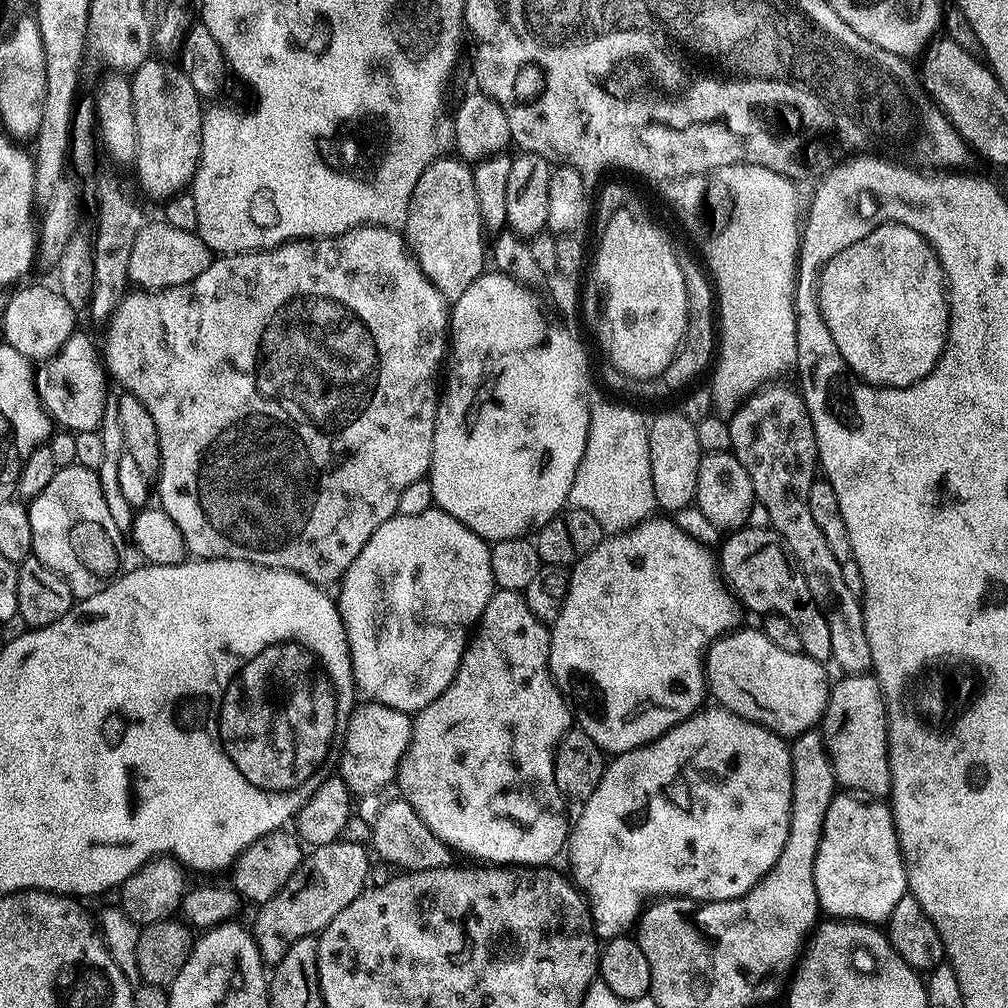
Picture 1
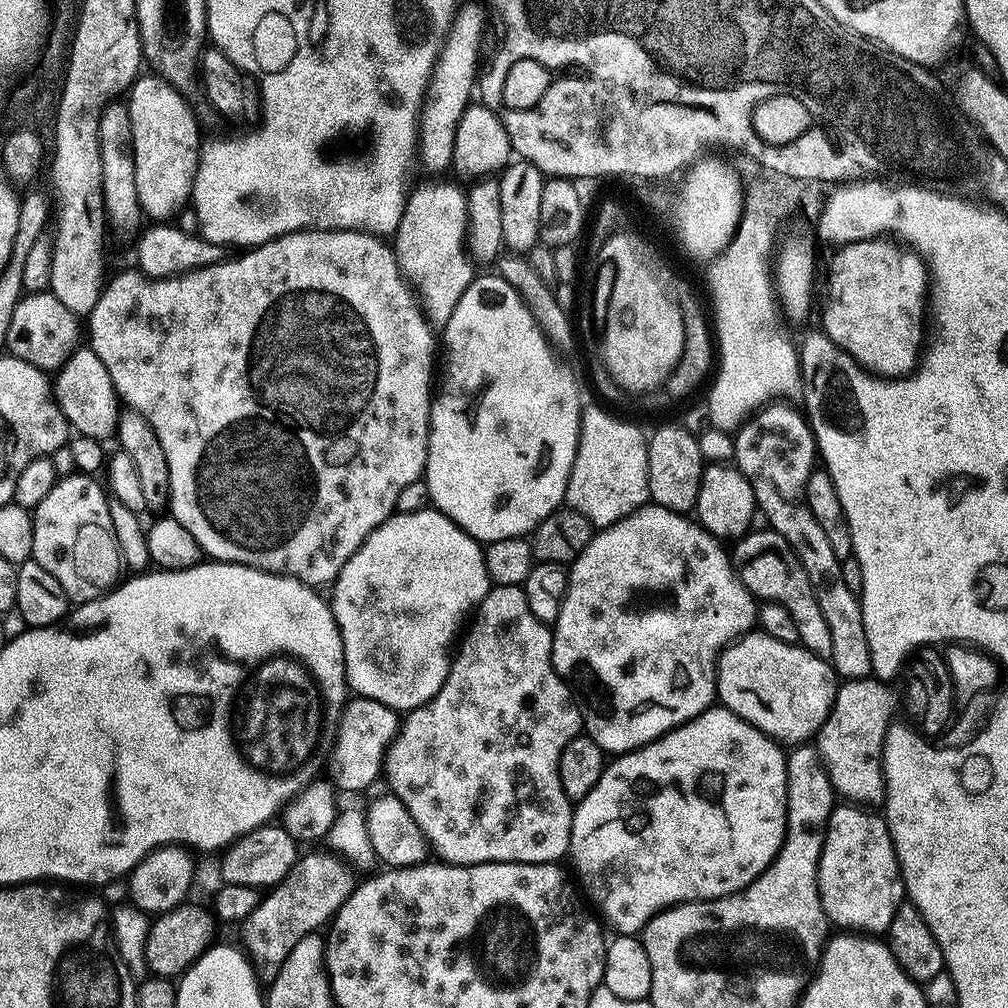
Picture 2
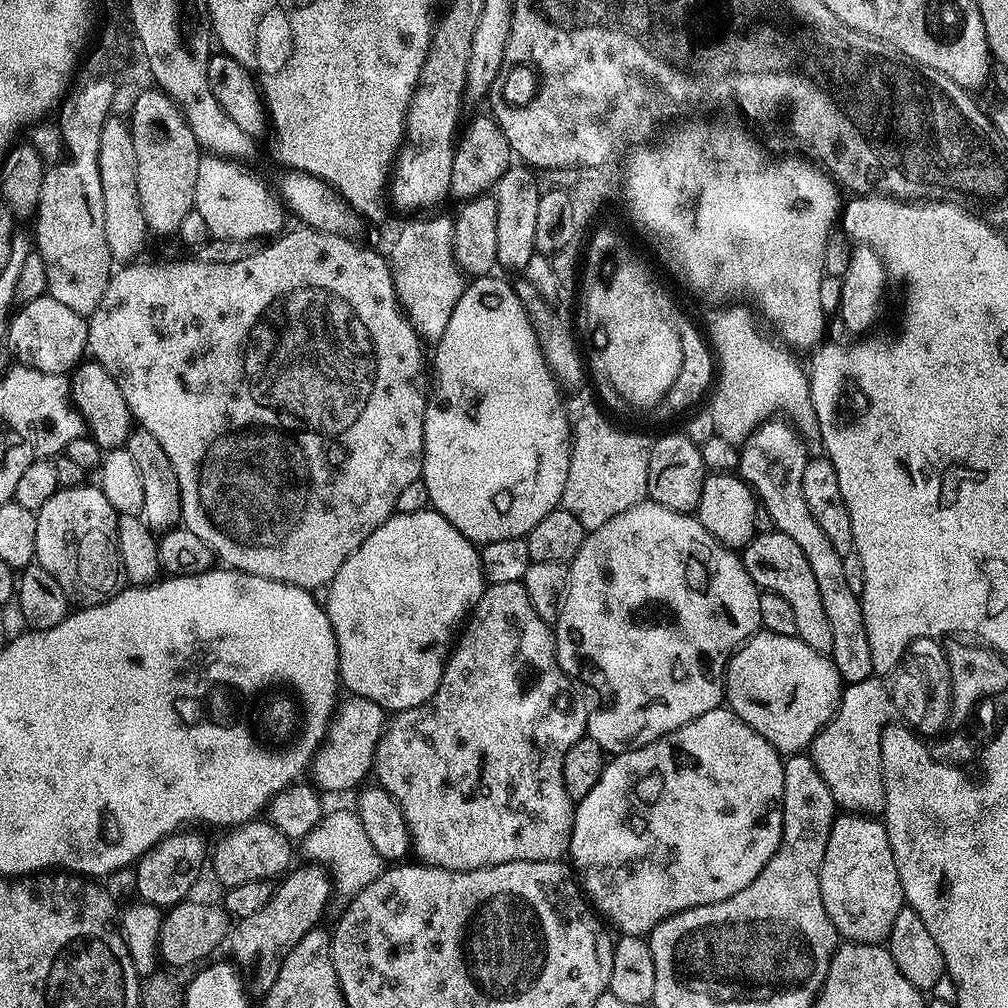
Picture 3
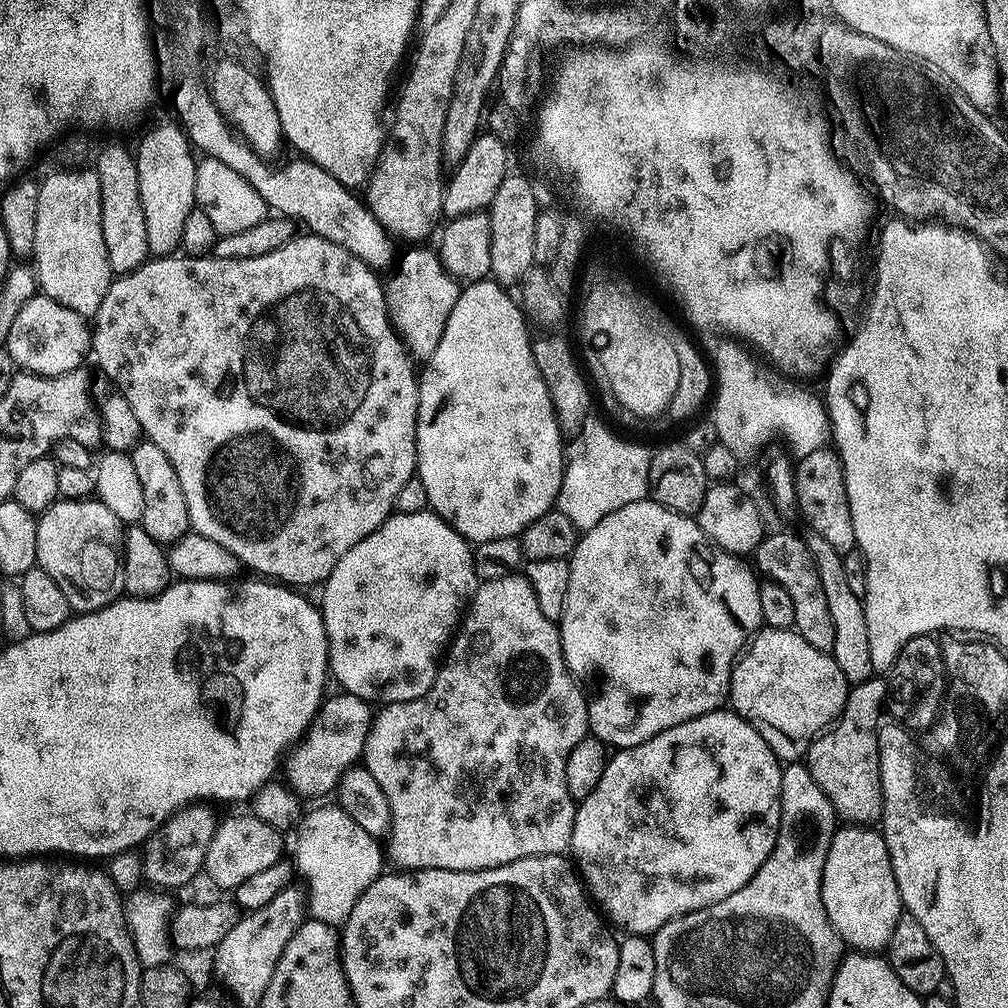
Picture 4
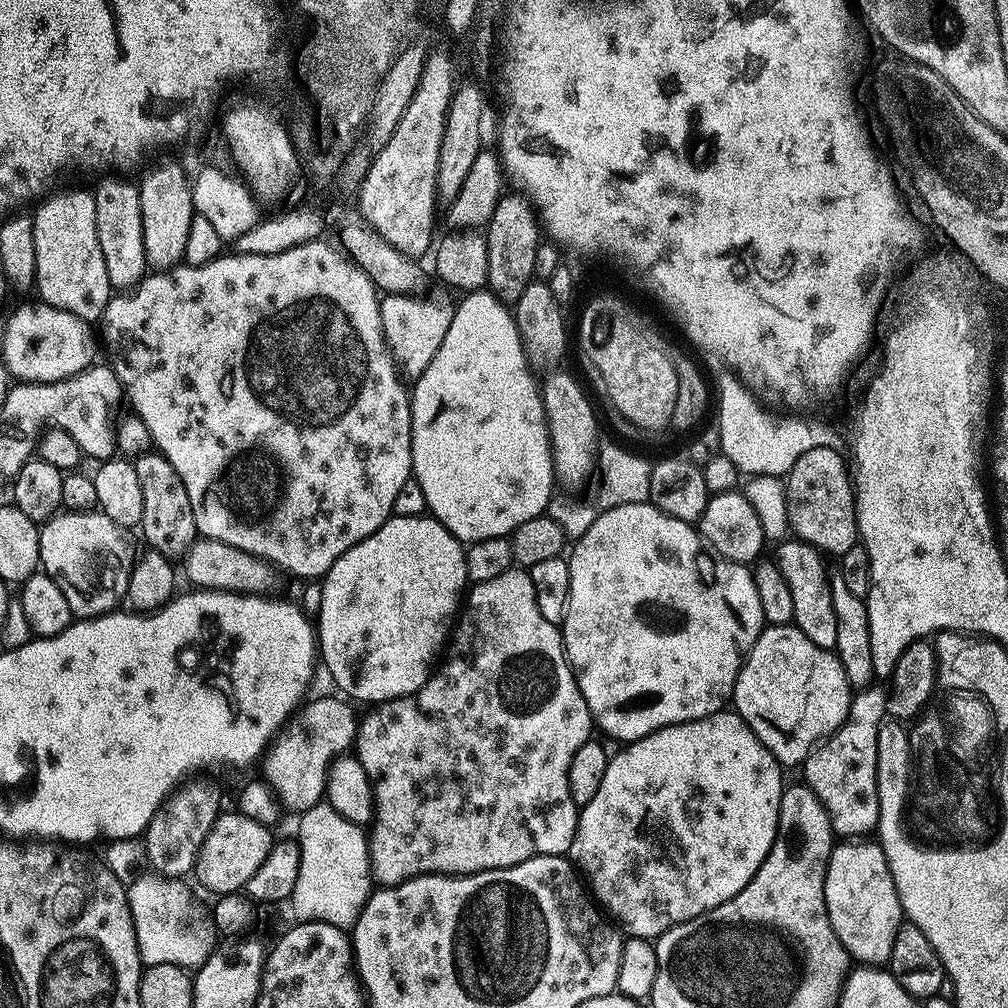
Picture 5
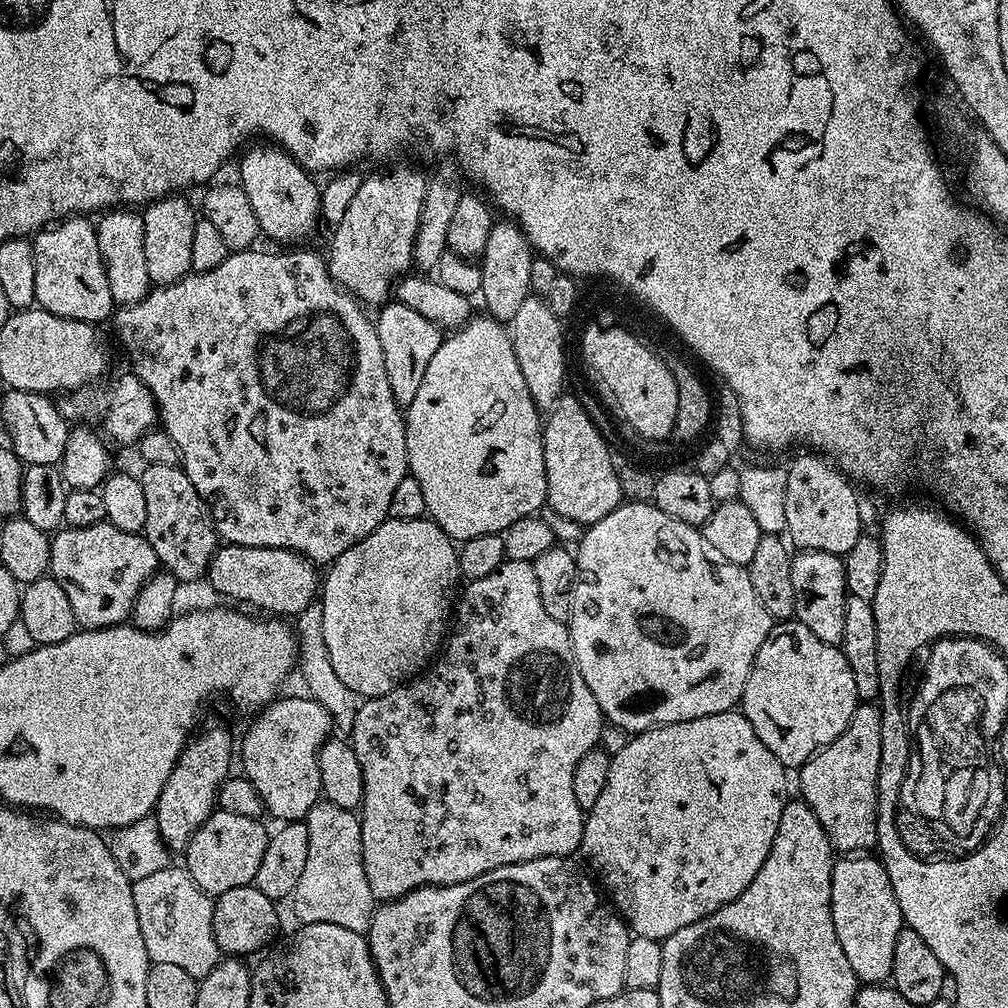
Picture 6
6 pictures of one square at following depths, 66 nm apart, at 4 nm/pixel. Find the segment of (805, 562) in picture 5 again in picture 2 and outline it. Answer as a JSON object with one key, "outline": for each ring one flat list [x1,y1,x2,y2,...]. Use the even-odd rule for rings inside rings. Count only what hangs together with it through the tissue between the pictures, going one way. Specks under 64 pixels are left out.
{"outline":[[771,530,756,531,749,531,748,535,741,536,734,544,734,564,740,573,740,580,752,591,753,596,761,601,778,602,786,606,790,614,794,614,803,647,815,656,831,657,830,626,826,626,826,618,822,618,822,606,818,606,816,590,812,587,799,556,788,545,786,538,782,538,782,534]]}

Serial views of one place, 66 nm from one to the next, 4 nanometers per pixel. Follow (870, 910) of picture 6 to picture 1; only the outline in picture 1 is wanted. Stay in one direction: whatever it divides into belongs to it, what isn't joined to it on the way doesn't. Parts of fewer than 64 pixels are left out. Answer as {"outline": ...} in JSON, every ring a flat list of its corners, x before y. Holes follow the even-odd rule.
{"outline":[[837,794,826,810,826,822,822,826,822,842,818,846,818,858,814,862,814,886,818,902,829,917,840,922,863,922,880,926,887,921,890,910,898,906,898,898,908,892,908,875,892,821,892,809,887,803,857,798,852,794]]}

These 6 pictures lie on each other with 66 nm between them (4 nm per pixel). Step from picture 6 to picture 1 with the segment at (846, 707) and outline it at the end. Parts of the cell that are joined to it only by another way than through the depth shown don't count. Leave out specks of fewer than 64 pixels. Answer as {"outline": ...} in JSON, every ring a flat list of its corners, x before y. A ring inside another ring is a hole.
{"outline":[[759,627,743,628,721,636,708,648,706,684,711,695,712,692,716,695,715,703,785,738,795,738,802,732,815,729,823,721,824,711,828,708,830,679,824,673,825,665,805,656,803,651,791,652,782,650,782,646,774,646]]}

